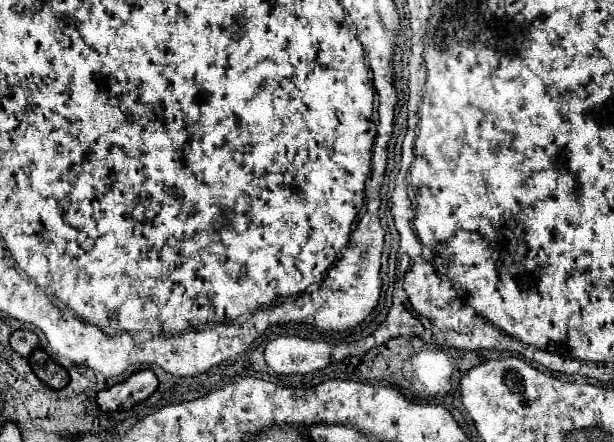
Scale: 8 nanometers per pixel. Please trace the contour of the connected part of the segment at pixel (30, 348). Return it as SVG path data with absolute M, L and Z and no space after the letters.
M16 330L10 336L10 346L20 356L30 356L38 348L38 336L32 330Z

